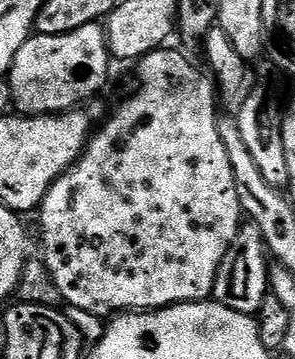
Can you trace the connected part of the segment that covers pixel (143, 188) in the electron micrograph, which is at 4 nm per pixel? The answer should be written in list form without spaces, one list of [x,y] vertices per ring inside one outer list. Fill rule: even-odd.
[[[161,46],[157,48],[156,51],[148,52],[145,56],[140,57],[135,68],[137,67],[136,80],[141,84],[141,88],[138,89],[129,100],[122,101],[121,104],[113,110],[112,117],[110,117],[101,128],[99,125],[99,127],[91,133],[90,139],[85,143],[80,155],[76,157],[75,164],[71,164],[70,167],[48,187],[48,193],[40,203],[38,209],[38,217],[40,216],[40,252],[44,255],[44,257],[42,257],[44,271],[48,273],[48,279],[52,281],[52,285],[56,288],[57,297],[59,297],[61,301],[65,300],[65,305],[67,305],[68,308],[77,308],[78,310],[85,311],[87,314],[96,315],[101,318],[112,318],[117,314],[123,314],[125,312],[146,312],[157,308],[170,308],[174,304],[195,304],[197,302],[207,301],[214,290],[214,282],[216,281],[218,270],[222,266],[222,258],[226,258],[226,250],[230,250],[234,238],[239,234],[242,227],[240,199],[238,198],[238,190],[234,186],[234,170],[230,166],[230,154],[226,154],[226,146],[222,146],[222,138],[218,134],[218,113],[216,113],[216,104],[212,101],[212,92],[198,77],[196,77],[196,72],[192,69],[191,62],[183,56],[185,53],[183,51],[180,51],[181,53],[171,52],[170,49],[171,47]],[[132,124],[140,125],[132,132]]]

